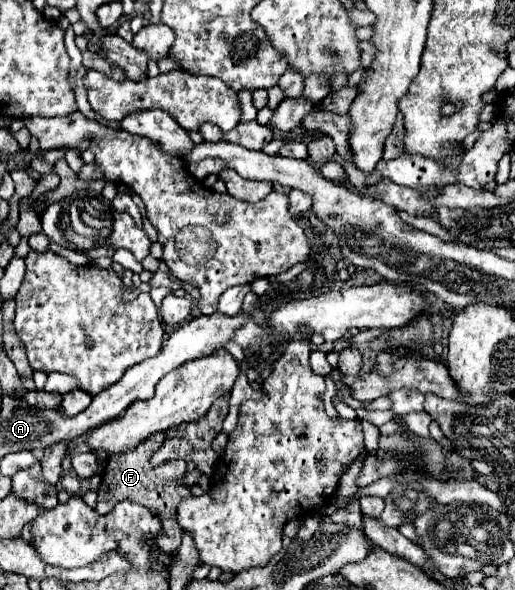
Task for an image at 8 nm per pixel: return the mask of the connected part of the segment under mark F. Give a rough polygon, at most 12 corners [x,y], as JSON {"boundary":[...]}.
{"boundary":[[141,450],[111,456],[97,508],[121,500],[159,514],[163,552],[181,544],[177,504],[191,496],[179,484],[183,460],[151,468]]}

